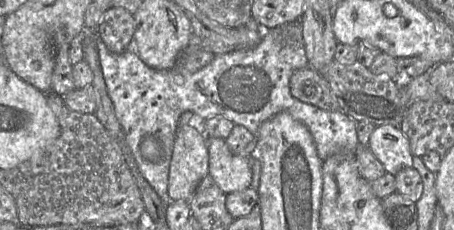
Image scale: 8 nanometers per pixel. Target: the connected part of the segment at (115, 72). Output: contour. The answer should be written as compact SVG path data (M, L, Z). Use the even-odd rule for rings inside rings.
M300 20L264 30L256 46L215 56L211 63L189 77L183 77L172 70L152 69L129 51L112 53L99 35L96 46L108 95L125 133L125 143L139 172L166 205L171 202L168 179L175 133L181 115L188 111L204 120L221 115L256 136L263 122L286 112L308 128L322 161L331 156L354 156L357 159L360 148L357 122L341 111L325 111L304 103L290 92L292 74L296 70L310 67ZM146 136L154 136L161 144L162 158L157 163L145 160L140 153L140 142Z

